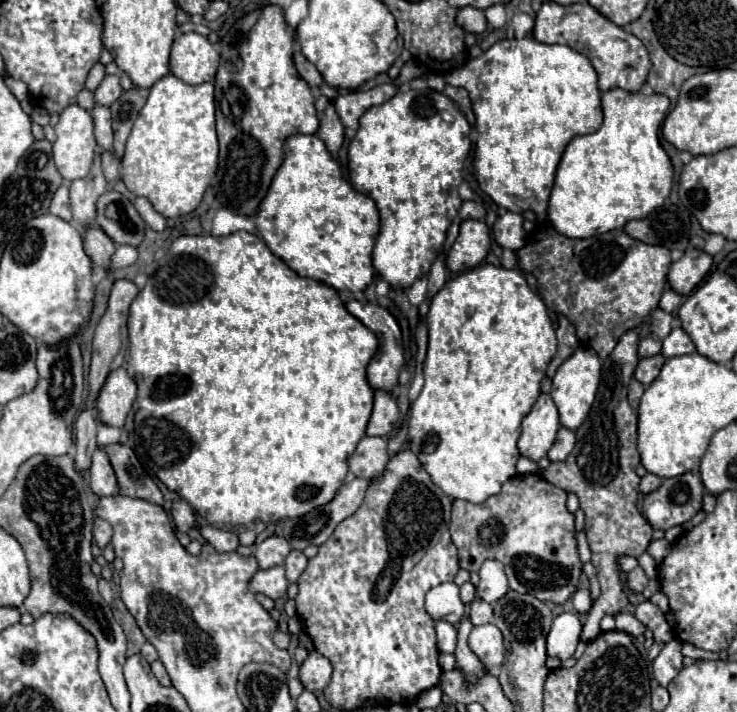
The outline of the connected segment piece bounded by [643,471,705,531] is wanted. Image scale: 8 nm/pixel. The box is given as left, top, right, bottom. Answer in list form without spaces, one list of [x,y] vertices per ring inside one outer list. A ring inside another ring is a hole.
[[[689,471],[685,475],[665,479],[659,489],[649,493],[643,503],[643,511],[653,503],[661,501],[671,509],[671,517],[659,525],[659,529],[669,529],[675,525],[687,523],[699,509],[701,509],[701,497],[705,493],[705,487],[701,483],[701,477],[697,471]]]

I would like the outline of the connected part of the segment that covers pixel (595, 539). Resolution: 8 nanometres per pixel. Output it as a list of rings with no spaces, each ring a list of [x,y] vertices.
[[[629,329],[613,353],[605,359],[601,369],[601,385],[595,397],[593,409],[585,423],[575,431],[577,443],[571,455],[565,461],[551,463],[541,475],[553,483],[555,487],[575,493],[579,497],[579,505],[585,511],[585,531],[591,547],[591,563],[599,571],[601,597],[593,603],[587,623],[583,625],[581,639],[595,639],[601,629],[599,621],[605,615],[615,615],[627,605],[627,595],[623,591],[623,581],[619,577],[617,555],[639,557],[651,543],[653,527],[647,519],[637,511],[637,495],[639,495],[639,477],[635,467],[639,465],[637,451],[637,415],[627,401],[627,385],[633,379],[633,371],[637,367],[637,331]]]

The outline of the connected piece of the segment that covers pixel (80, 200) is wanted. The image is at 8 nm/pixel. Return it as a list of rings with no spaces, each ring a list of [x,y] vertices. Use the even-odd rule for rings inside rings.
[[[99,157],[95,159],[91,173],[85,179],[77,179],[71,183],[71,209],[73,209],[73,219],[87,229],[89,225],[95,223],[97,215],[97,199],[101,193],[107,191],[107,181],[101,171],[101,161]]]

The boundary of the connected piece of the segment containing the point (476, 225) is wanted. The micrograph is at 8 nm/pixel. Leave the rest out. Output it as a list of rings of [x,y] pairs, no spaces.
[[[467,219],[461,223],[459,237],[447,255],[447,267],[453,273],[463,273],[479,265],[489,251],[489,227],[483,221]]]

